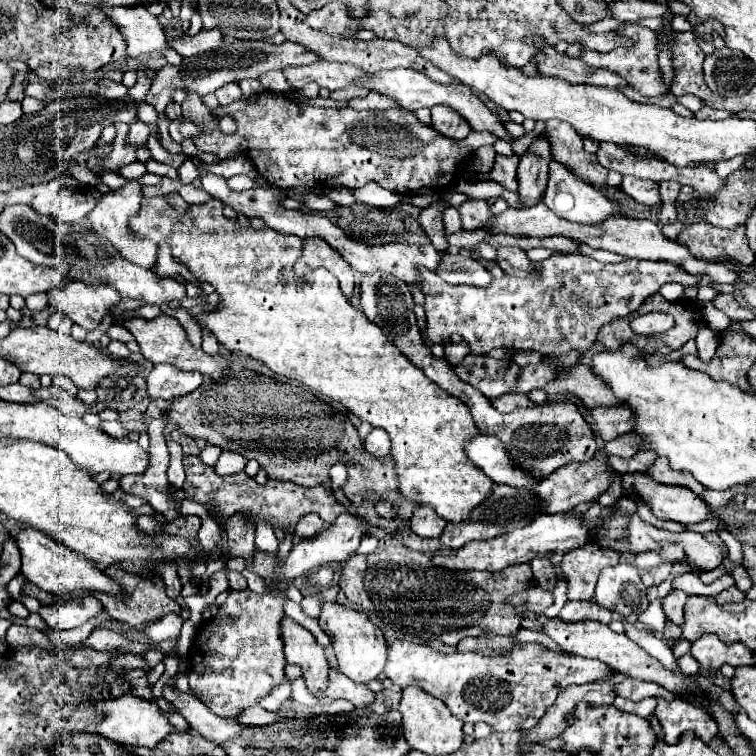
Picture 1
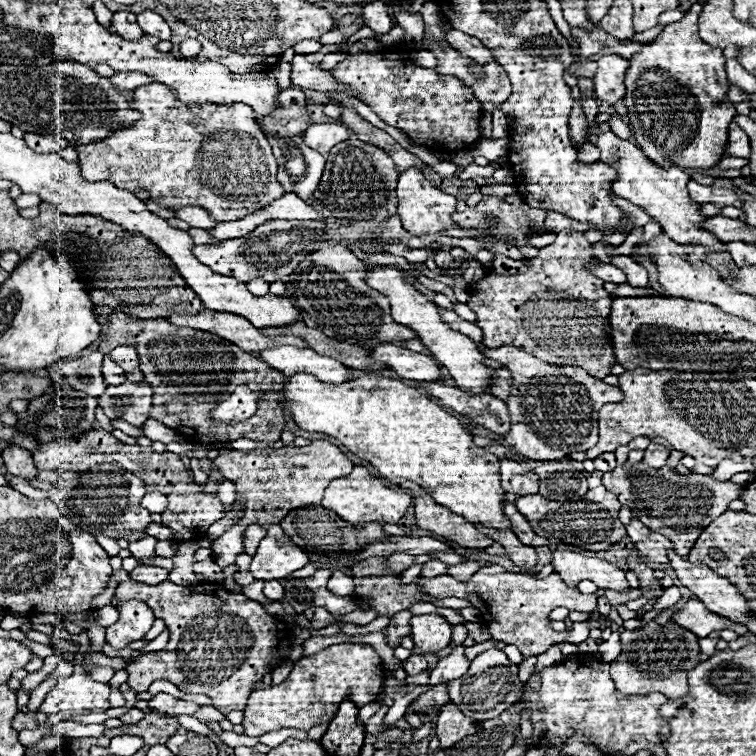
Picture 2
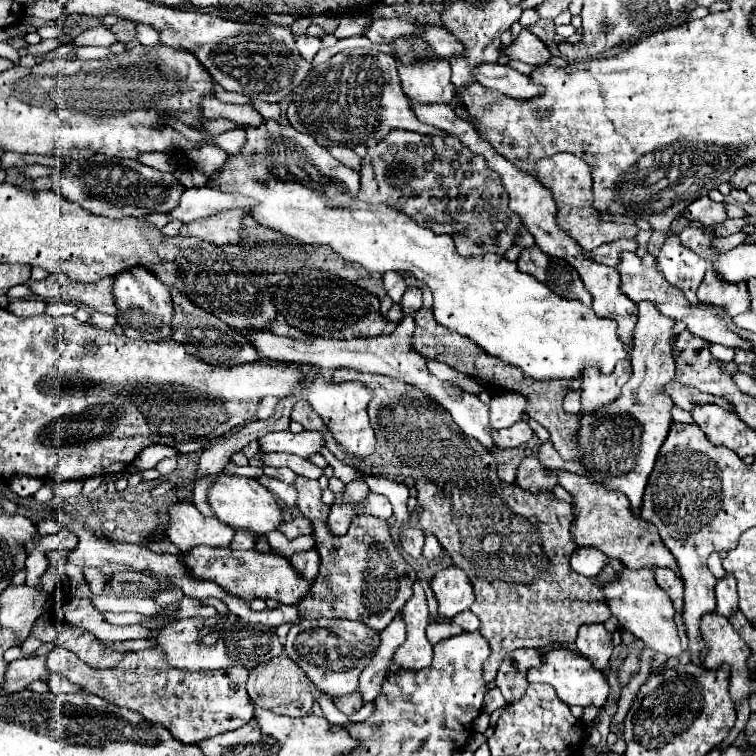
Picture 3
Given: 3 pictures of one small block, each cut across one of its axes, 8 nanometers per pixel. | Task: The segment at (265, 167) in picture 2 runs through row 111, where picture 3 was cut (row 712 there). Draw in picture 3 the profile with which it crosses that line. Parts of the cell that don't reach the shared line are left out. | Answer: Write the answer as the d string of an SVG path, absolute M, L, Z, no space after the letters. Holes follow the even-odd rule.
M62 646L48 654L48 668L116 706L140 712L152 724L162 724L176 740L184 744L194 744L220 732L236 730L252 720L252 706L246 692L246 668L180 672L164 664L160 648L128 652L114 668L92 668Z

